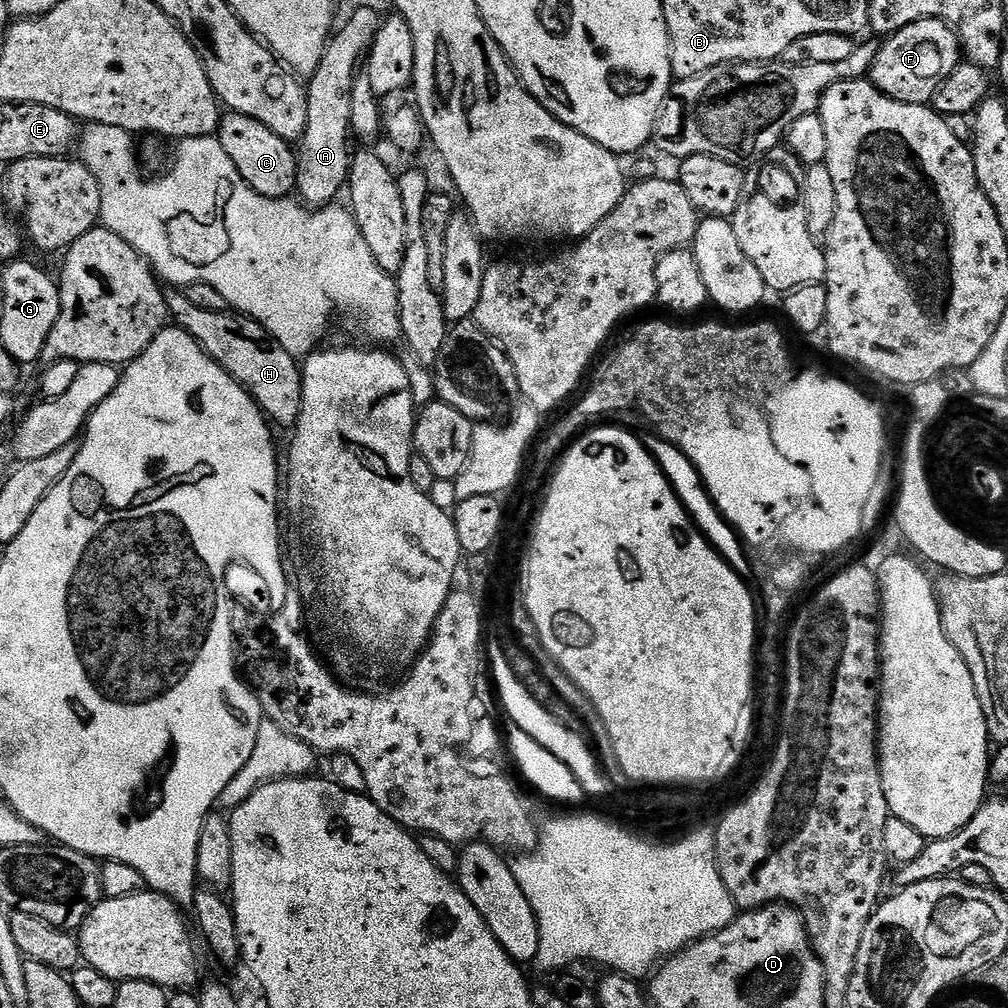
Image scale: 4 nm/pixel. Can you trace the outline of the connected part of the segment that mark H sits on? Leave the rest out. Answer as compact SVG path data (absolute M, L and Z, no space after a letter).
M183 291L167 293L168 315L177 328L186 330L200 344L200 351L220 368L225 368L250 395L256 404L276 423L287 430L295 429L302 414L304 373L297 357L286 354L282 346L256 320L249 320L231 310L215 312L193 306Z

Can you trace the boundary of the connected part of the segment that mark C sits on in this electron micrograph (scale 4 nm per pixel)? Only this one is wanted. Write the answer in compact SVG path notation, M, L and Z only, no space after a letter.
M229 111L221 119L219 136L221 150L228 155L229 162L236 167L235 175L245 180L253 193L271 200L282 200L296 192L297 153L289 141L278 138L278 134L270 130L270 126L262 126L262 122L254 118L246 118L246 114Z

